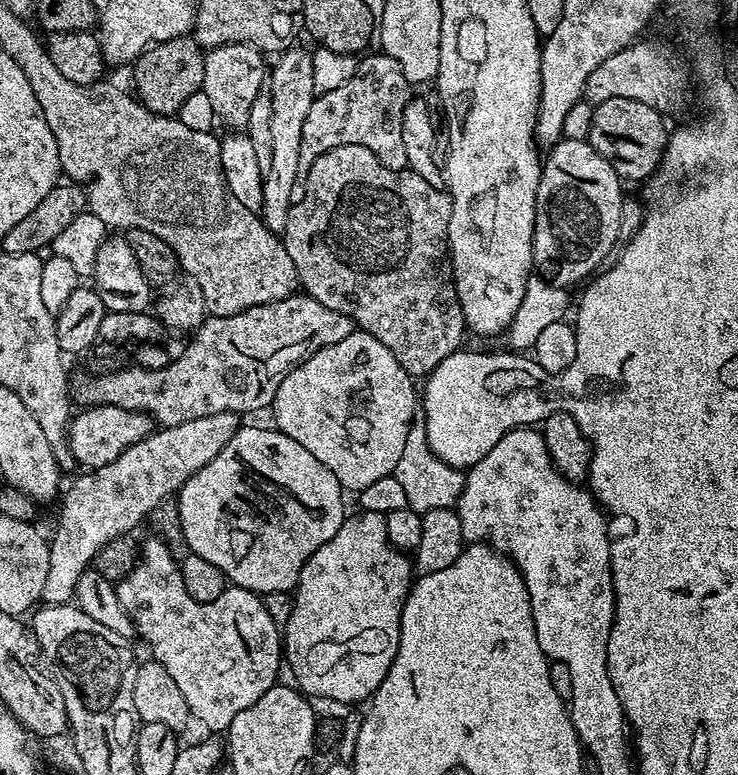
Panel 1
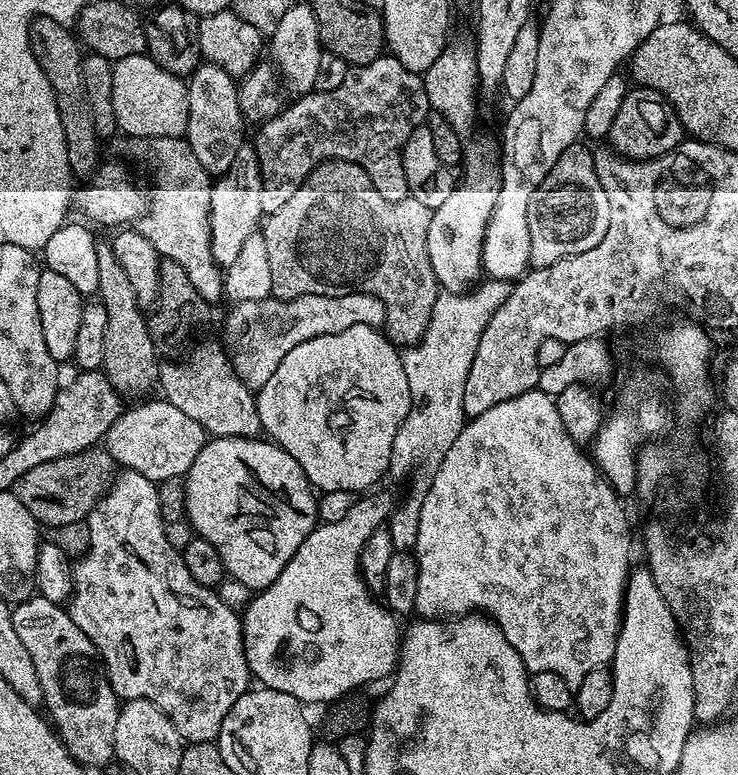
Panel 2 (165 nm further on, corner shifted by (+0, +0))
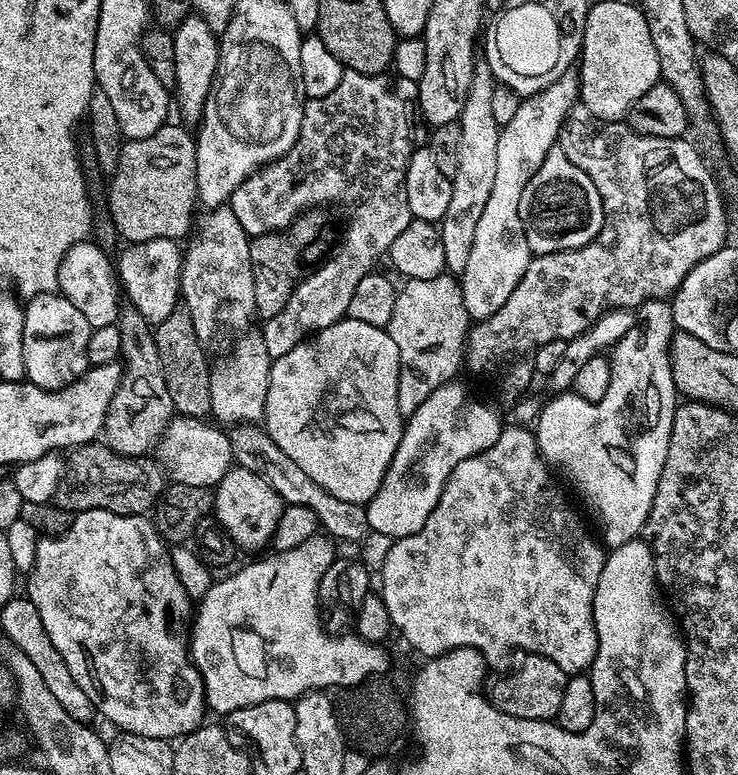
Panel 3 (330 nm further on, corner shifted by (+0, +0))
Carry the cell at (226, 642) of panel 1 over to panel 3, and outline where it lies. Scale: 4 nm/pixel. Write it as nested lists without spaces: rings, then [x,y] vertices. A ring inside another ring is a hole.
[[[86,510],[75,513],[65,528],[68,529],[65,530],[64,536],[48,534],[38,540],[33,566],[26,573],[26,579],[28,579],[26,598],[30,602],[34,602],[34,606],[38,610],[38,618],[42,618],[42,626],[46,626],[46,634],[50,638],[50,642],[54,642],[54,650],[58,650],[58,654],[62,654],[62,662],[66,662],[66,670],[70,670],[70,674],[74,674],[74,682],[78,682],[78,686],[82,686],[82,694],[86,694],[86,698],[90,698],[93,709],[99,715],[101,712],[114,727],[120,728],[116,730],[165,742],[172,742],[177,738],[187,736],[189,732],[199,728],[206,720],[206,716],[204,716],[204,712],[206,713],[204,682],[200,679],[200,673],[196,671],[190,659],[189,649],[186,647],[186,629],[194,615],[194,604],[189,599],[182,582],[176,577],[169,560],[169,549],[160,533],[157,532],[155,523],[147,515],[123,516],[114,514],[110,510]]]

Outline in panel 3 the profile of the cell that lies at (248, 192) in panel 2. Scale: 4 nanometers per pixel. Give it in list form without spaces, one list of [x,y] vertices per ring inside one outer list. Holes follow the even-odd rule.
[[[221,206],[203,214],[205,216],[201,220],[199,217],[194,235],[187,241],[188,248],[186,244],[180,294],[198,338],[209,342],[219,334],[220,327],[247,329],[251,325],[248,323],[256,316],[256,307],[250,237],[244,233],[242,226],[238,226],[238,218],[234,218],[231,207]]]

